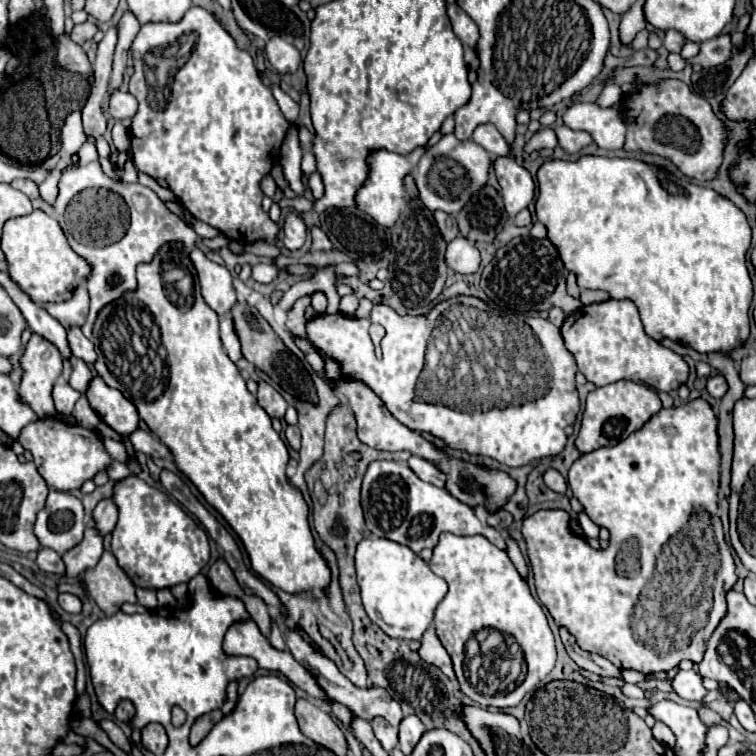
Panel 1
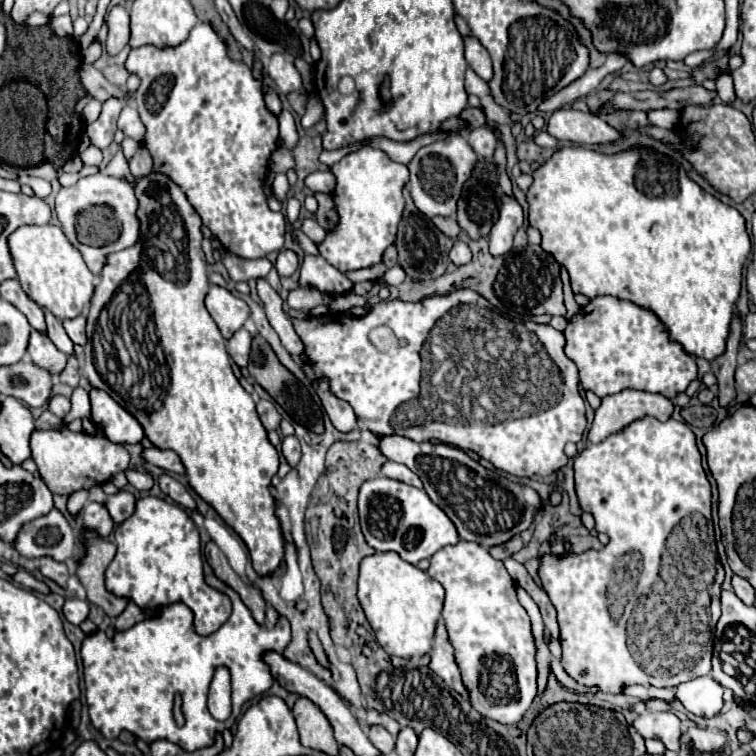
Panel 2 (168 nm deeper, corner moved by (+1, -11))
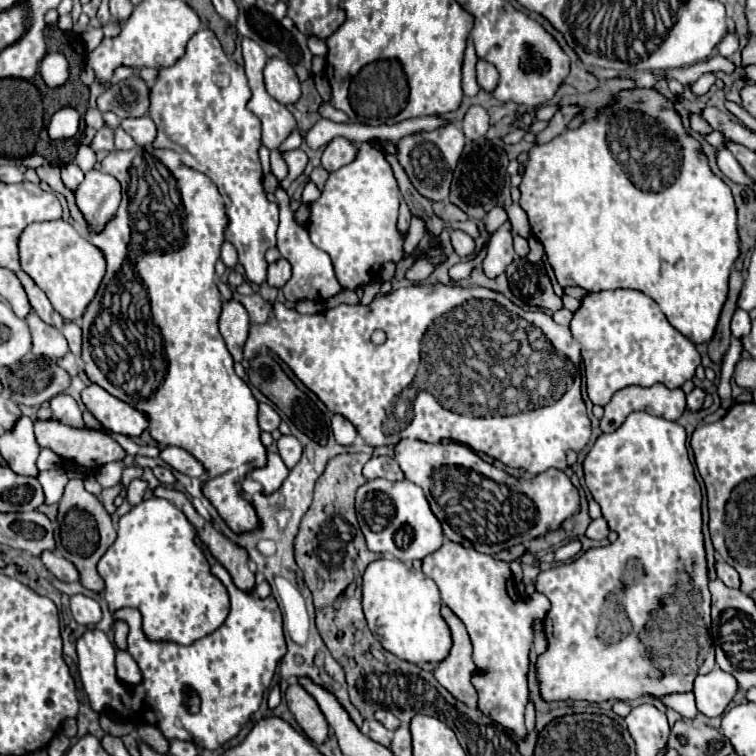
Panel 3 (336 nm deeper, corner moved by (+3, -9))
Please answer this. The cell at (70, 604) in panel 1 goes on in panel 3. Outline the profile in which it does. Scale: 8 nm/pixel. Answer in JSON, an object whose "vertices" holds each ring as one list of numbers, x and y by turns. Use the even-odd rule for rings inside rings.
{"vertices":[[73,595,71,597,71,613,77,623,81,625,95,625,101,621,101,605,99,601,87,595]]}

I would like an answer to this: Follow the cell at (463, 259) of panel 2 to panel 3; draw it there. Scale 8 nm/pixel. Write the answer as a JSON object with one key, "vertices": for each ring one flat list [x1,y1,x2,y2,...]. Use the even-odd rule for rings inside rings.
{"vertices":[[459,229,451,233,451,243,453,243,453,249,457,251,457,255,461,255,463,259,475,251,475,239]]}

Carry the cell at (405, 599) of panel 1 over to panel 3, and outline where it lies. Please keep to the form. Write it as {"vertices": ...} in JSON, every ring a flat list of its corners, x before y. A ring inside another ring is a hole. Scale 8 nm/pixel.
{"vertices":[[377,559,363,575,363,611,375,639,389,653,409,663,441,663,453,645,449,625,439,613,441,597,435,581,397,559]]}

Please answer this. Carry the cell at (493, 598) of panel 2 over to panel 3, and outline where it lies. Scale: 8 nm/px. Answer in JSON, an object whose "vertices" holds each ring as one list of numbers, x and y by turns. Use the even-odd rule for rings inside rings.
{"vertices":[[445,541,441,549,427,555,421,571,437,583,443,603,453,609,469,631,473,641,473,661,477,669,483,671,483,675,473,675,481,713,493,717,497,725,525,739,527,729,523,719,527,707,527,669,529,649,533,645,531,623,533,619,546,617,551,605,549,599,537,591,529,603,525,603,521,595,517,599,515,581,507,563,451,541]]}

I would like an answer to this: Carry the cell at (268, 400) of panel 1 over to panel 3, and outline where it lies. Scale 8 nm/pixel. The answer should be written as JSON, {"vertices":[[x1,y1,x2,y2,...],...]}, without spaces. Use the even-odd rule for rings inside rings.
{"vertices":[[261,403,259,405,259,427,263,431,269,431,271,433,271,431,275,431,279,427,279,423,281,423,281,417,277,415,277,411,271,409,269,405]]}

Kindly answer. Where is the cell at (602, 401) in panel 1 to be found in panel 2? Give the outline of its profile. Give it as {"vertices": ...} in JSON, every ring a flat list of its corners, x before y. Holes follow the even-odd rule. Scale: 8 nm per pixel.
{"vertices":[[625,389,621,393,607,395,601,399,601,405,595,411,593,425,587,433,587,441,601,443,609,435,623,431,623,427,645,415,657,417,659,421,667,421,671,413,673,413,671,399,657,393]]}

